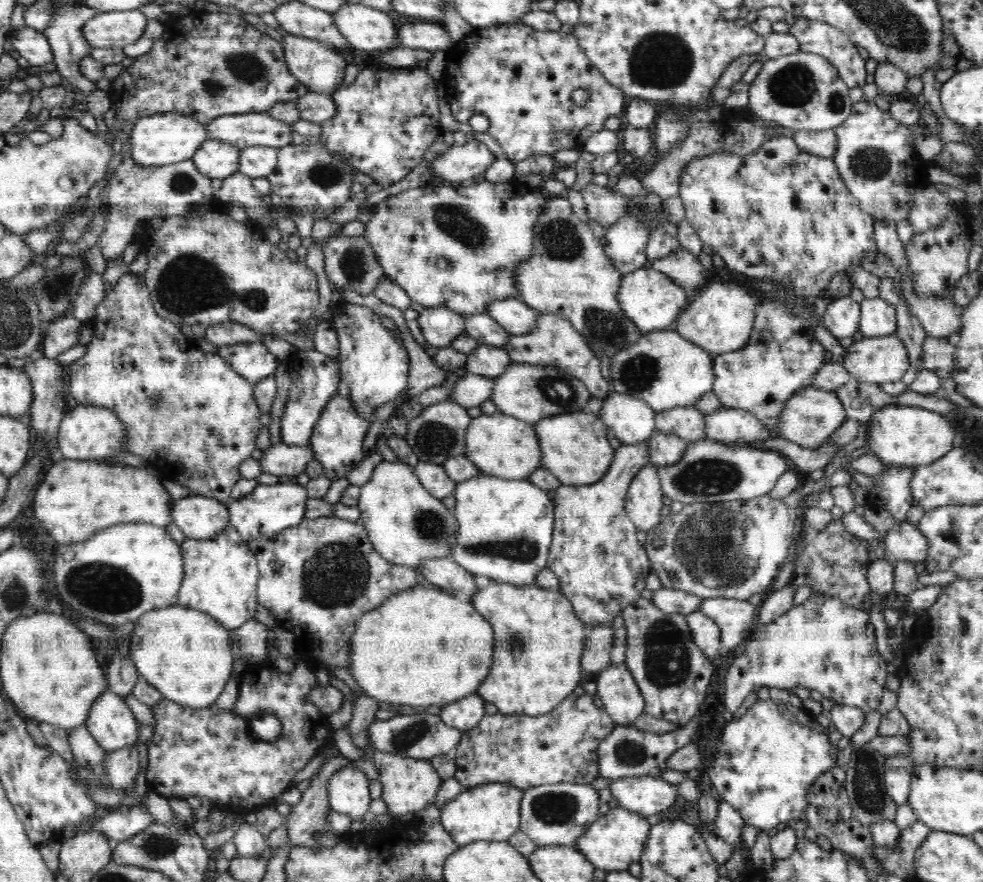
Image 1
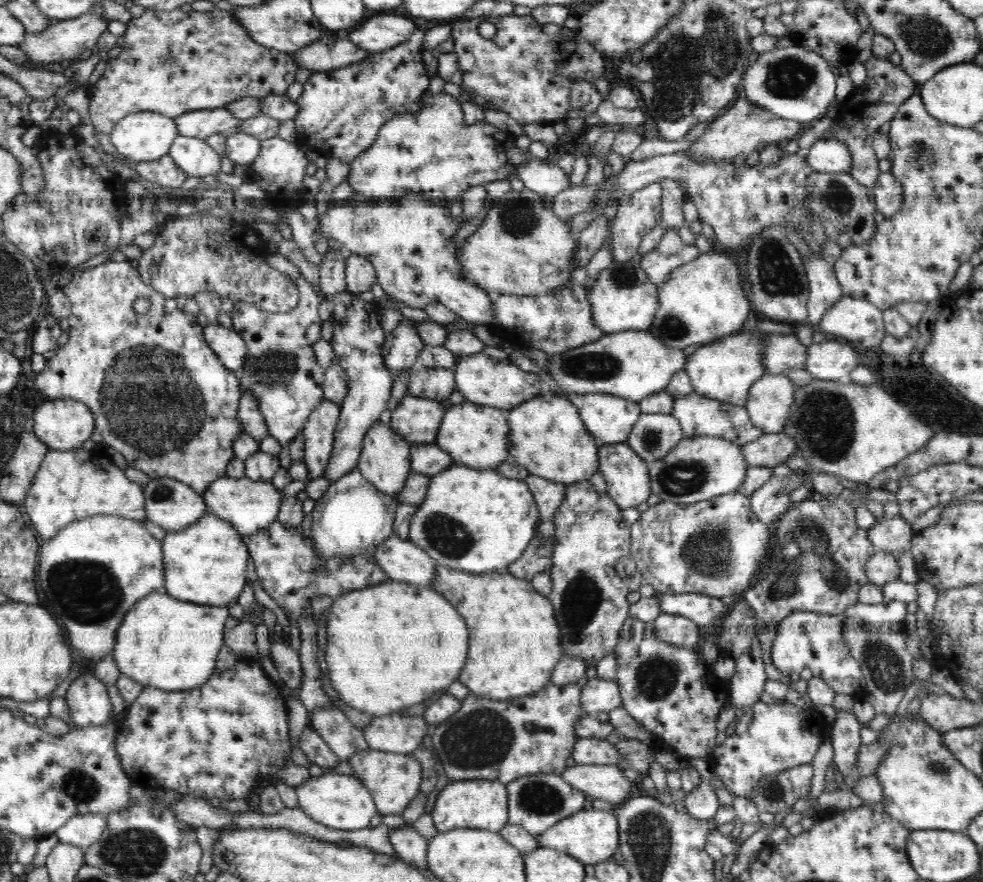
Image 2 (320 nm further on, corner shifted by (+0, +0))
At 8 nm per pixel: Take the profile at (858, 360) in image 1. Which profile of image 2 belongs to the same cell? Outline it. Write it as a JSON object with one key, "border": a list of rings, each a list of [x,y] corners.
{"border":[[[837,341],[812,343],[807,348],[805,369],[820,380],[850,381],[850,372],[860,363],[856,351],[850,345]]]}

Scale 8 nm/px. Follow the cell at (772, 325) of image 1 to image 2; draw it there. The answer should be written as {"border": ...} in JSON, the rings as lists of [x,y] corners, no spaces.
{"border":[[[765,332],[738,333],[699,347],[688,356],[685,364],[694,393],[720,402],[744,406],[752,384],[767,373],[763,365],[763,344],[766,337]]]}

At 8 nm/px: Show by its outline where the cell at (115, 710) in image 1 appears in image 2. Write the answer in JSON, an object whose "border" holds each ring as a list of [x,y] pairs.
{"border":[[[82,673],[70,684],[65,699],[76,726],[103,725],[112,719],[112,703],[106,685],[88,673]]]}

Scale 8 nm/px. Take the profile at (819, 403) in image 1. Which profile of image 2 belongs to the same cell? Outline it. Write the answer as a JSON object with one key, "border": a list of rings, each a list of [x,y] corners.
{"border":[[[766,373],[752,384],[744,404],[752,424],[764,433],[782,433],[795,406],[795,388],[785,374]]]}

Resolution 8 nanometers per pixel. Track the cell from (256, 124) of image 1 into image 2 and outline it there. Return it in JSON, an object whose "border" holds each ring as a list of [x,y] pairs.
{"border":[[[224,107],[183,112],[175,118],[180,136],[205,139],[210,135],[226,131],[228,134],[240,132],[242,120],[232,116]]]}

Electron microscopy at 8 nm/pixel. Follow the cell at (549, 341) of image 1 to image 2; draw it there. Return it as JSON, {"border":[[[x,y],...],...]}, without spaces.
{"border":[[[576,279],[545,295],[498,295],[493,299],[492,308],[493,320],[490,323],[496,326],[496,330],[518,332],[521,342],[530,346],[536,344],[538,350],[548,355],[596,342],[605,335],[605,332],[595,325],[586,288]]]}

